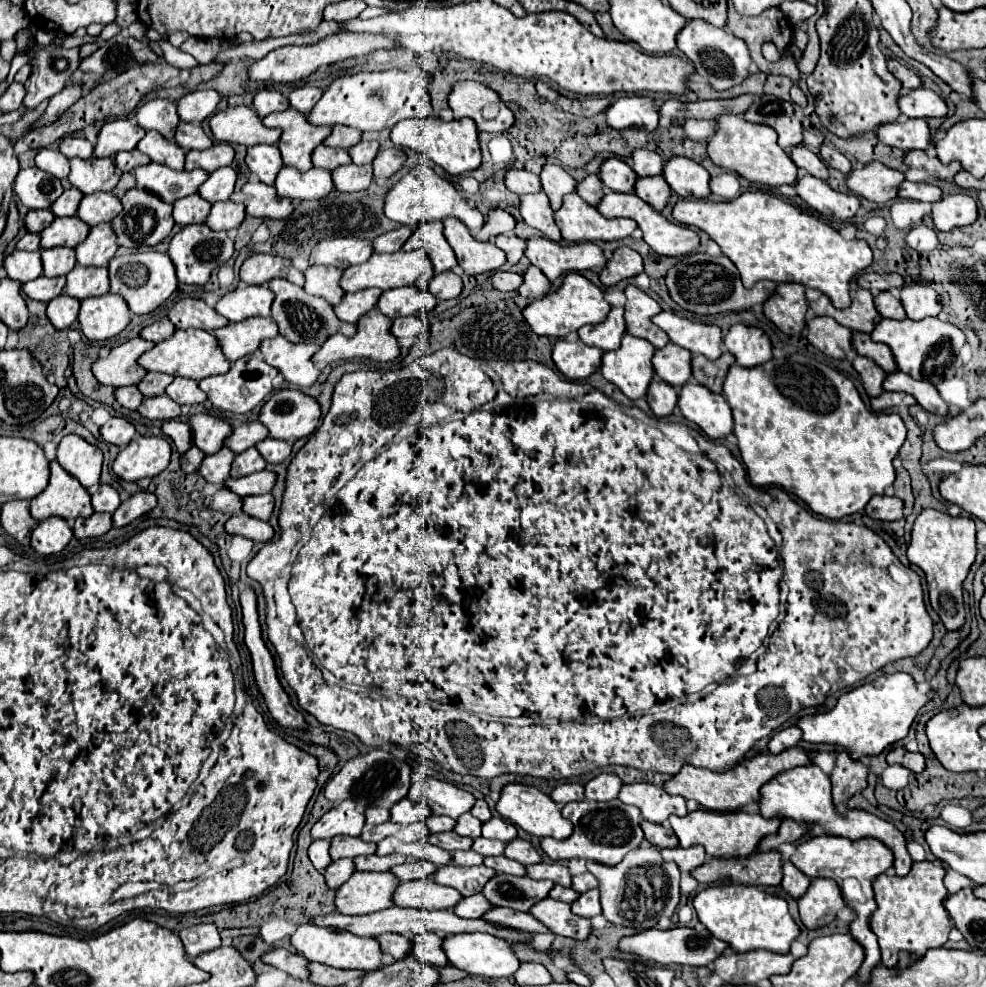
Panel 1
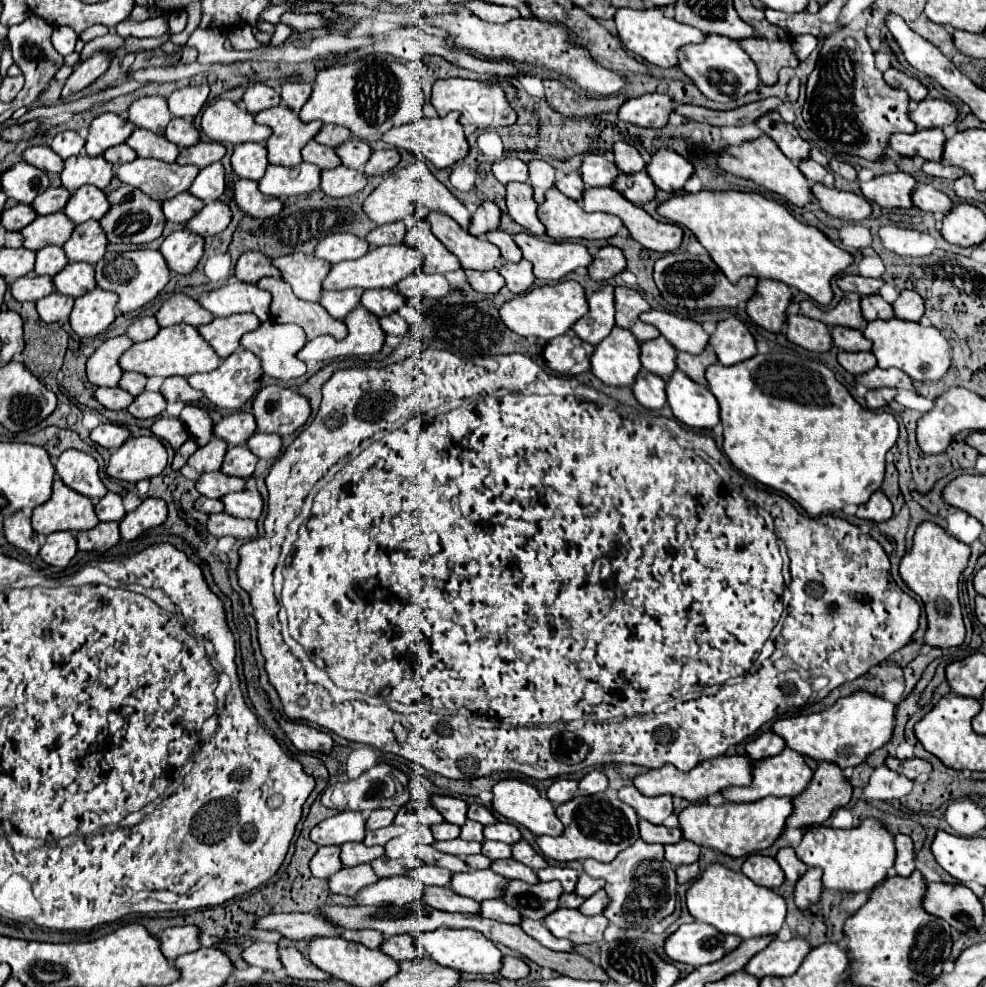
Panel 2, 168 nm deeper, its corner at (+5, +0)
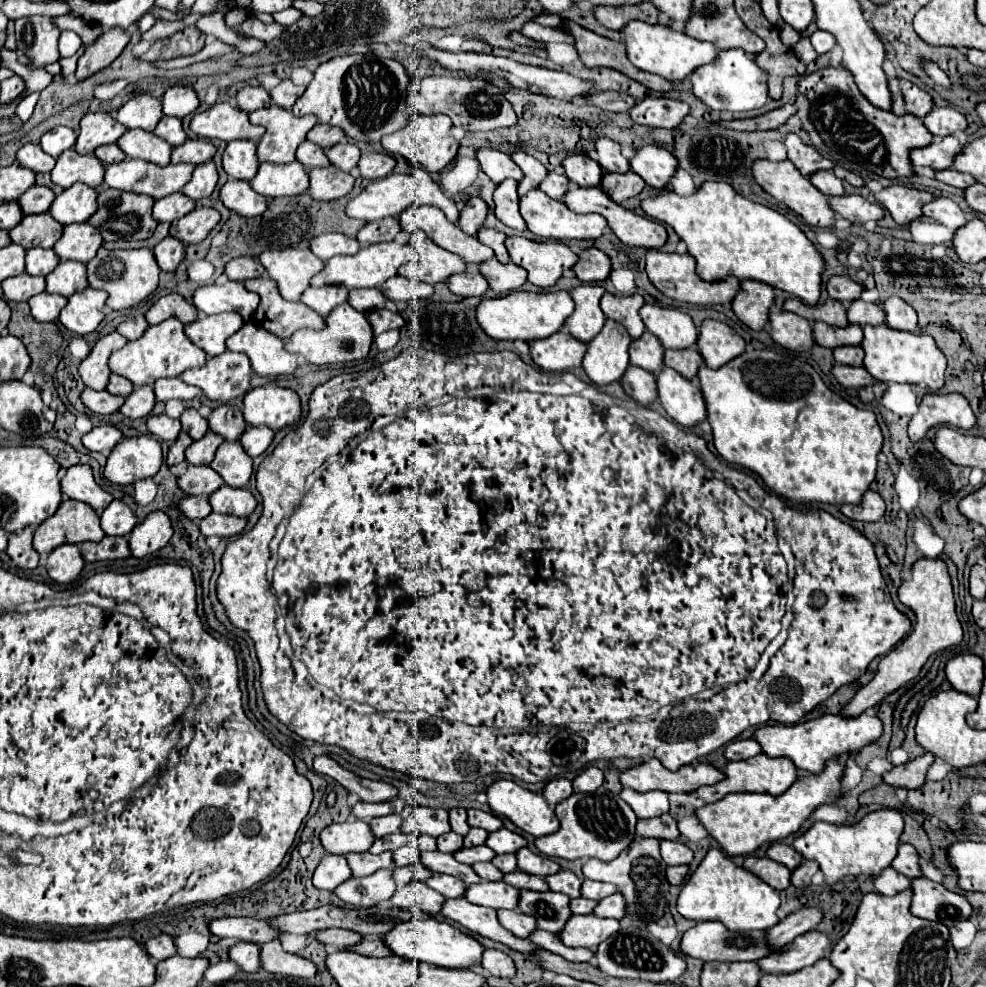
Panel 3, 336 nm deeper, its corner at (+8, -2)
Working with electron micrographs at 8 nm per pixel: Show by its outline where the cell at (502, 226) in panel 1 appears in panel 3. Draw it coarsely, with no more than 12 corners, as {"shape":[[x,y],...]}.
{"shape":[[470,197],[460,211],[460,229],[476,235],[488,213],[480,197]]}

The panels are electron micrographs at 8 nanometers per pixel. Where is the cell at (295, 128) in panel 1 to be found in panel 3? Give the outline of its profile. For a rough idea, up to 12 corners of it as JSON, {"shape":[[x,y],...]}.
{"shape":[[270,105],[250,113],[264,125],[260,163],[290,163],[316,125]]}

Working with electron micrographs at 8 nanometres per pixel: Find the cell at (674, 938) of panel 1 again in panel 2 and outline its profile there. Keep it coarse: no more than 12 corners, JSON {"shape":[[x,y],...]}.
{"shape":[[703,923],[681,925],[665,939],[671,961],[701,967],[739,943]]}

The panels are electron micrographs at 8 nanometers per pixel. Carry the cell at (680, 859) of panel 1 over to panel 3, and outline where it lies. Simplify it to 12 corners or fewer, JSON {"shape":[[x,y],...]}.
{"shape":[[660,841],[666,865],[688,865],[692,851],[680,841]]}

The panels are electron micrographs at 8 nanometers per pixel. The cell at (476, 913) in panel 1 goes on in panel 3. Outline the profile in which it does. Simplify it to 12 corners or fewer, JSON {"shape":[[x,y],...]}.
{"shape":[[520,909],[498,911],[502,927],[516,937],[536,931],[536,919]]}

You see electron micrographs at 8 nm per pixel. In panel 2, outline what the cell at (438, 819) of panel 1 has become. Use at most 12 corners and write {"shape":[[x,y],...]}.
{"shape":[[451,823],[433,825],[435,841],[459,837],[459,827]]}

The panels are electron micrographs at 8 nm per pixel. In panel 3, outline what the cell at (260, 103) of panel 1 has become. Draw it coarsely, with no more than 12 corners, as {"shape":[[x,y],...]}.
{"shape":[[242,87],[238,107],[246,113],[272,105],[262,87]]}

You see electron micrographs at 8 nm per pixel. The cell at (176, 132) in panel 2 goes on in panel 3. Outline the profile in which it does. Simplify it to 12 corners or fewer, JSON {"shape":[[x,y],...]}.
{"shape":[[162,117],[152,133],[172,147],[186,141],[178,117]]}

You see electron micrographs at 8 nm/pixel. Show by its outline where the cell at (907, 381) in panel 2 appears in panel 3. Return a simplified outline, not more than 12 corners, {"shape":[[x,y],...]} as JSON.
{"shape":[[832,365],[832,375],[844,387],[876,383],[864,367]]}

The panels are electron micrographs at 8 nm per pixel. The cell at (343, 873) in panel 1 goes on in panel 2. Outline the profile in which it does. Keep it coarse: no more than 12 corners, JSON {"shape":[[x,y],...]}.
{"shape":[[369,865],[343,867],[329,877],[329,889],[353,897],[379,877]]}

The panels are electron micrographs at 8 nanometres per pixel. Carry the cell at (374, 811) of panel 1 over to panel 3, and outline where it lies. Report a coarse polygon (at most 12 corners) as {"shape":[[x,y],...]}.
{"shape":[[388,815],[370,821],[378,839],[400,831],[402,817]]}

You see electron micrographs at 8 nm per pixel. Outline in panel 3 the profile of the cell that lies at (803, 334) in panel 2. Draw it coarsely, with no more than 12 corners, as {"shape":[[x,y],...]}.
{"shape":[[770,313],[772,339],[790,351],[814,345],[812,325],[800,315]]}

